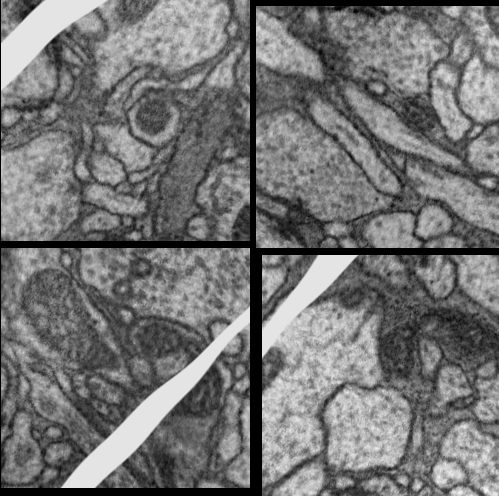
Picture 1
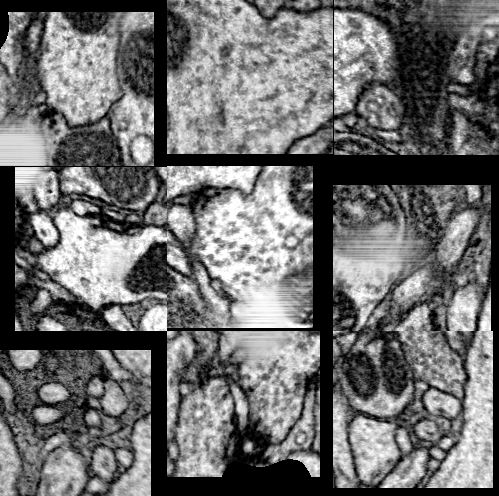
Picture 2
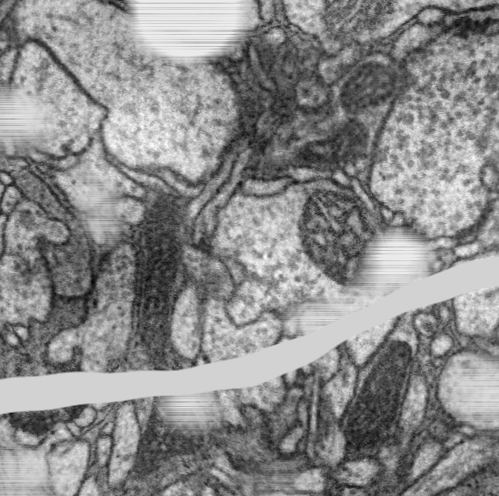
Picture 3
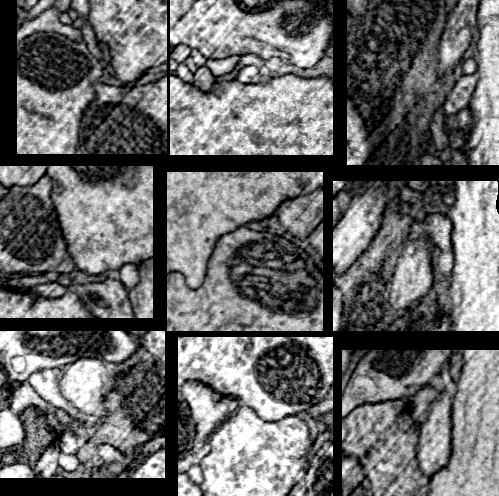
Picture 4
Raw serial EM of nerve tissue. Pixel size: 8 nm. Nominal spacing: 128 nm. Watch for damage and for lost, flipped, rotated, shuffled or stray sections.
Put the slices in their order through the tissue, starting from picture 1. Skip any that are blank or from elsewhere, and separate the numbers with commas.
1, 3, 2, 4

